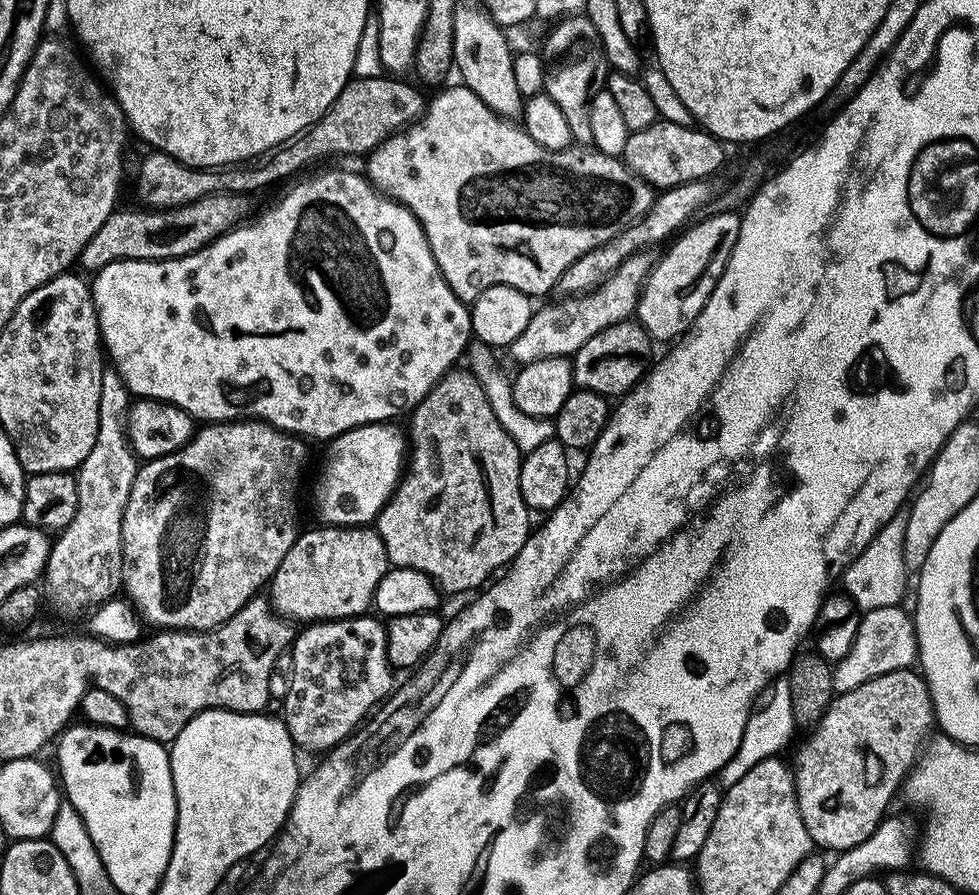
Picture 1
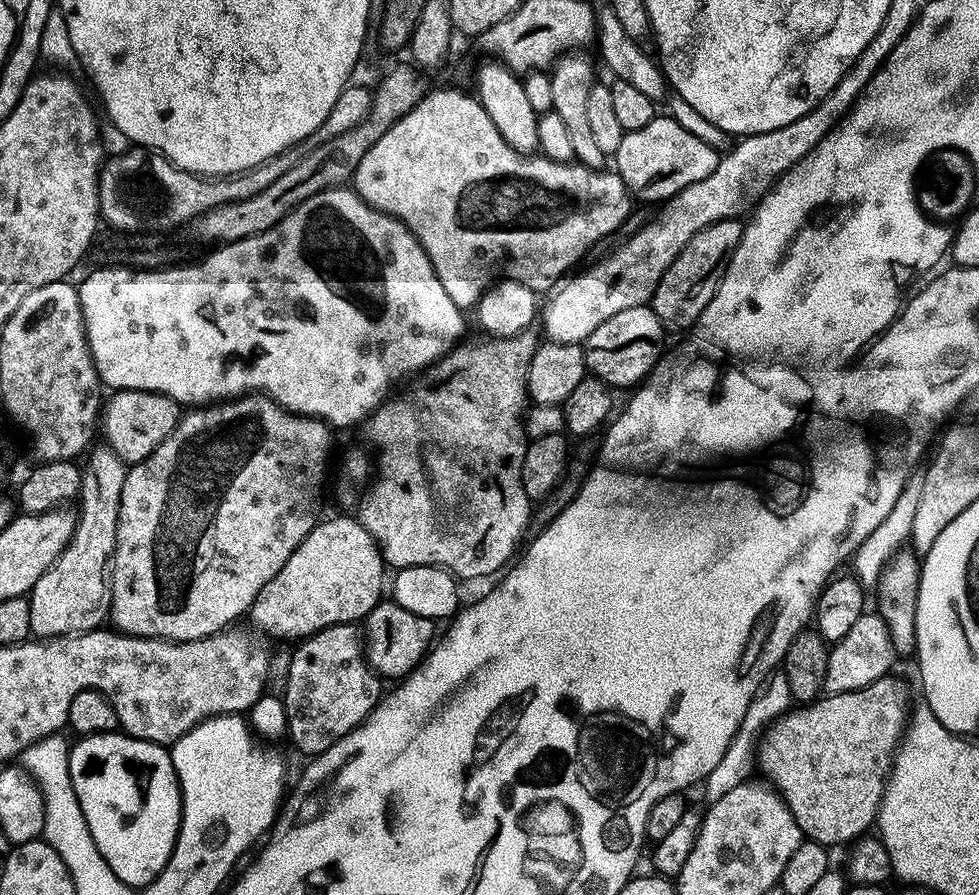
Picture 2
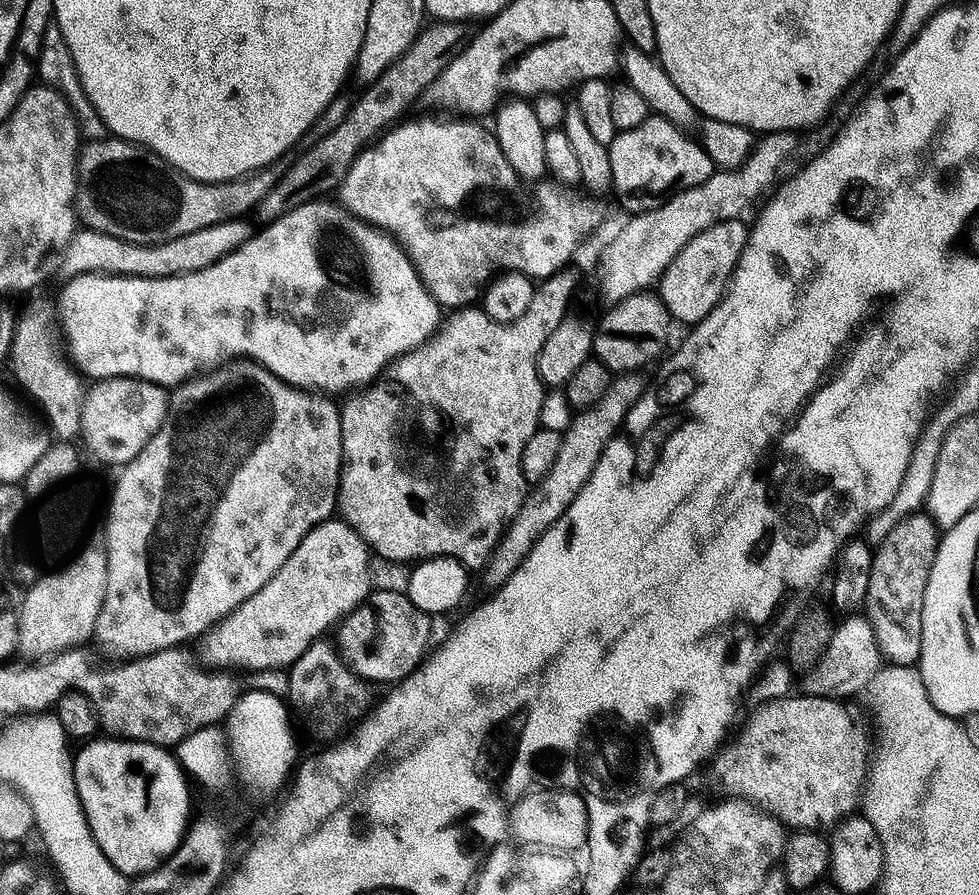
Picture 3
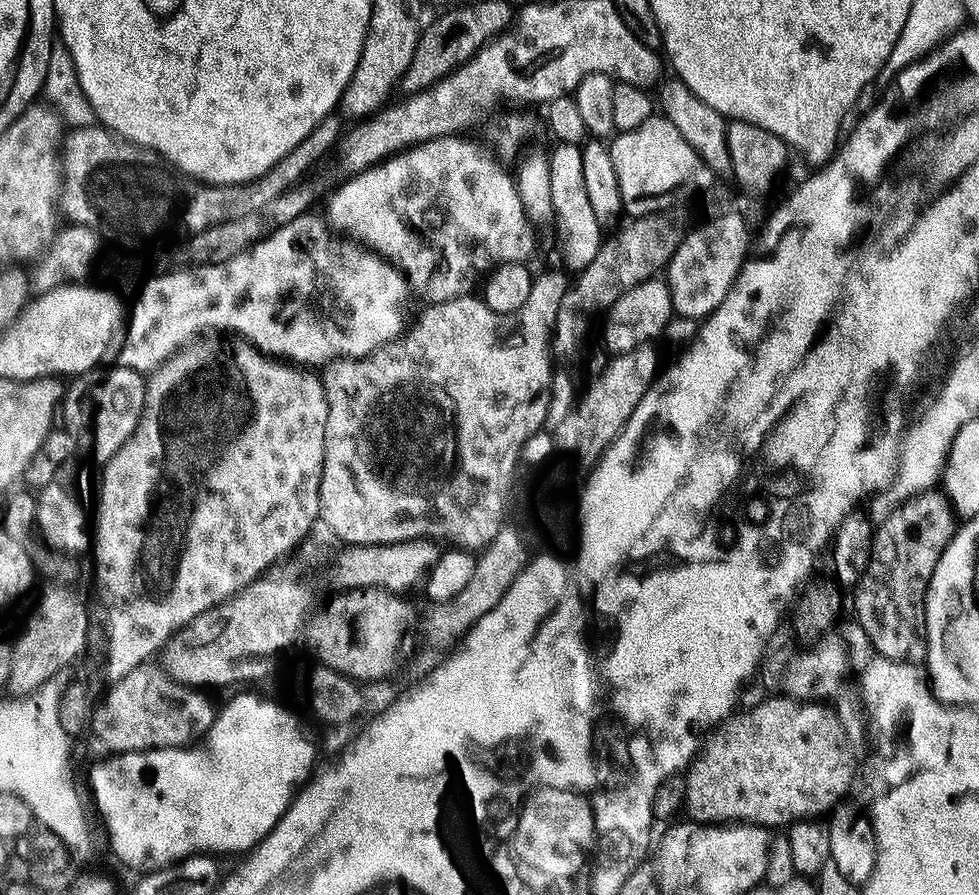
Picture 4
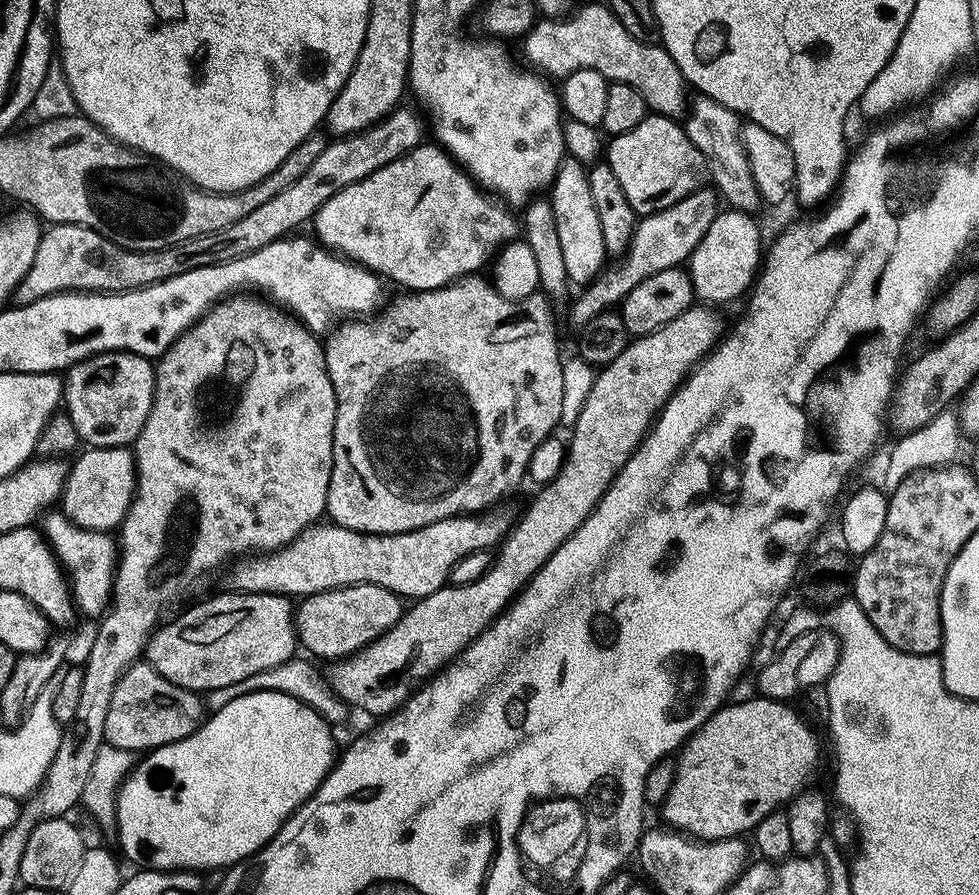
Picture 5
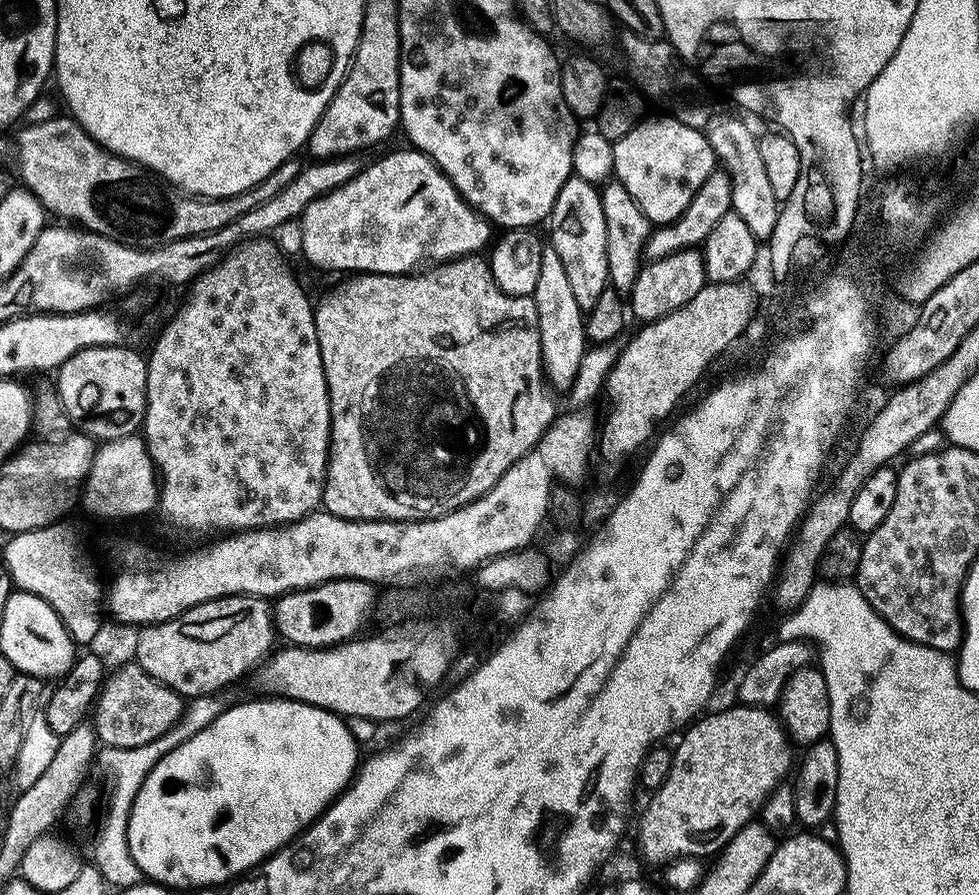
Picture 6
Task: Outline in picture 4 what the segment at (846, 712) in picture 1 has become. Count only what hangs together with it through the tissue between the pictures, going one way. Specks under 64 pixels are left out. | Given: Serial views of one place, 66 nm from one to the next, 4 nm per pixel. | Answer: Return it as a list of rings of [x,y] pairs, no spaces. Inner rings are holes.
[[[787,694],[779,695],[745,712],[737,711],[707,733],[685,775],[684,808],[695,823],[739,822],[776,830],[798,820],[823,817],[847,797],[844,795],[851,790],[852,779],[856,776],[856,760],[844,733],[846,724],[837,709],[824,702],[795,700]]]

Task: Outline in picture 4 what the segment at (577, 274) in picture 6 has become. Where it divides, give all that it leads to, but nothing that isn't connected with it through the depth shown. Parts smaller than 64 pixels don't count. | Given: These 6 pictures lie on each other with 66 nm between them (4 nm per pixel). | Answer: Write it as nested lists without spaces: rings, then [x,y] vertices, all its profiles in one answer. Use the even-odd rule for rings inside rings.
[[[557,143],[553,152],[547,153],[550,170],[550,198],[554,206],[554,225],[556,236],[560,239],[560,252],[564,255],[563,267],[569,273],[579,274],[593,262],[602,243],[602,226],[594,218],[594,209],[590,206],[586,185],[582,175],[582,156],[575,144]]]

